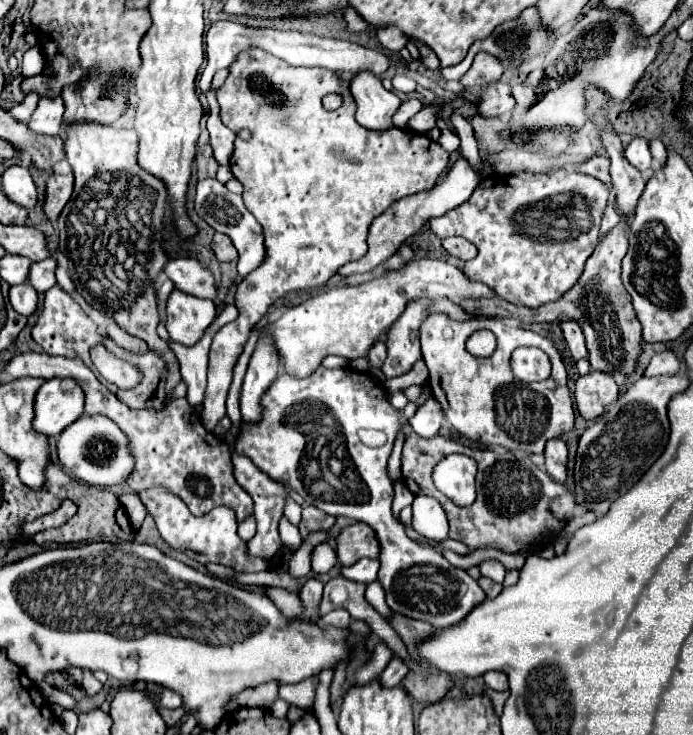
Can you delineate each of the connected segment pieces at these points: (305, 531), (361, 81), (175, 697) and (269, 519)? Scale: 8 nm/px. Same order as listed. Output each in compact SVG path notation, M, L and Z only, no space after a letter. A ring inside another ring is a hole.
M307 506L303 508L303 520L299 524L299 532L301 532L301 538L307 540L309 534L313 532L321 532L321 530L329 530L333 526L335 518L329 516L329 514L321 514L321 510L313 508L313 506Z
M359 72L351 80L351 94L357 102L357 122L371 130L391 128L391 116L399 108L401 100L387 92L381 84L381 78L373 72Z
M147 684L147 688L161 692L161 706L163 706L163 708L179 708L179 706L181 706L181 696L179 696L179 694L171 692L171 690L167 690L167 688L161 688L161 686L157 686L157 684Z
M233 452L233 464L235 464L235 478L237 482L249 492L249 496L255 502L255 518L257 518L257 534L249 540L249 554L261 556L261 558L273 558L279 550L281 550L281 540L279 540L279 520L283 516L289 492L285 490L283 484L273 482L267 474L263 474L253 462L249 462L249 458L239 456Z

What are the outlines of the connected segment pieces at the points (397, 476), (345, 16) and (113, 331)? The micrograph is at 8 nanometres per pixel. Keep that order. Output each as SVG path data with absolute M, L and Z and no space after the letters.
M401 428L401 432L397 434L397 440L395 440L395 446L393 446L393 452L389 456L389 478L393 482L401 480L401 448L403 448L403 442L405 442L405 434L407 434L407 428Z
M353 6L343 8L341 20L345 22L347 30L351 30L351 32L363 32L369 26L369 24L365 24L365 20L361 20L361 16L357 16L357 12L353 12Z
M111 322L109 324L109 336L123 348L123 350L127 350L127 352L133 352L133 354L143 354L143 352L147 352L149 350L149 346L141 340L141 338L137 338L137 336L131 336L131 334L127 334L125 330L121 330L115 322Z

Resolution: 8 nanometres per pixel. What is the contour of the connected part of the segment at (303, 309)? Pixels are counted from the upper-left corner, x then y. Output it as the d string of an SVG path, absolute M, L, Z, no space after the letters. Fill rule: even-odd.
M421 258L407 262L399 270L381 270L379 276L365 284L331 288L325 294L317 294L303 304L289 308L275 324L269 324L269 332L275 338L279 356L285 358L285 372L307 378L329 354L337 354L349 360L367 356L375 338L403 314L405 304L421 296L433 300L449 298L459 302L463 298L487 298L495 294L485 284L467 280L459 268L443 260Z

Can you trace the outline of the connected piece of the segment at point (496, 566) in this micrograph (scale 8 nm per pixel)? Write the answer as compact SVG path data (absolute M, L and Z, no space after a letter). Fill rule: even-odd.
M485 560L485 562L479 564L479 570L481 570L483 576L487 576L487 578L491 578L495 582L503 582L503 578L507 574L505 566L499 560Z

